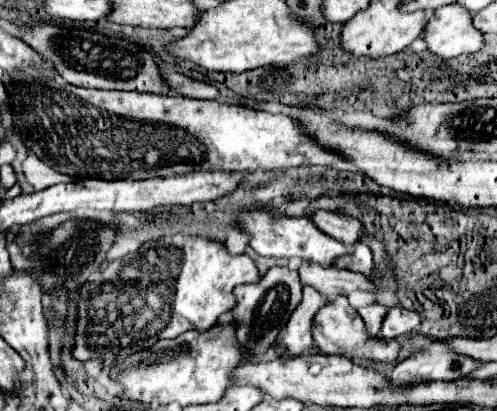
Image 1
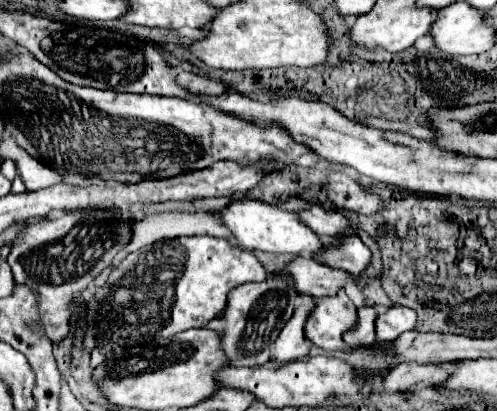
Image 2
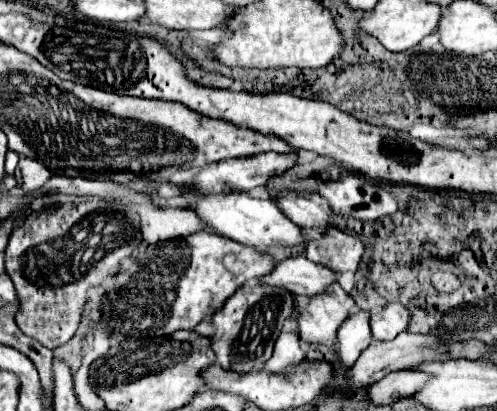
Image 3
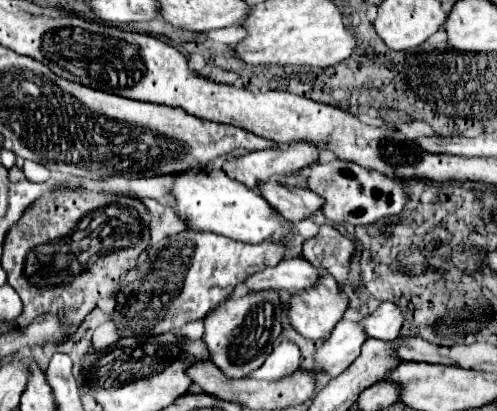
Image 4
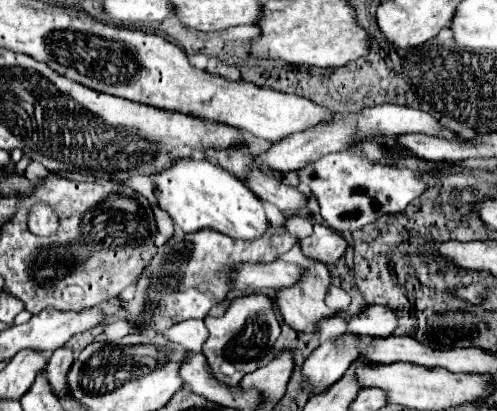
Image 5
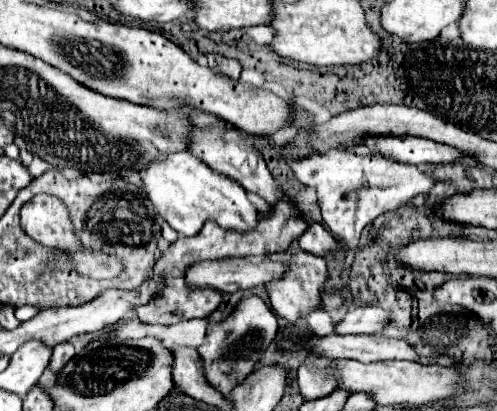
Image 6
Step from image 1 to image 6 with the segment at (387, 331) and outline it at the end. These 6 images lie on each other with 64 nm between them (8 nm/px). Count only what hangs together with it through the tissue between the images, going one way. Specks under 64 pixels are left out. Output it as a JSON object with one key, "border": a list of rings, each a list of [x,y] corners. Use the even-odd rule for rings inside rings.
{"border":[[[378,306],[350,308],[340,324],[336,324],[336,334],[376,334],[388,322],[388,314]]]}

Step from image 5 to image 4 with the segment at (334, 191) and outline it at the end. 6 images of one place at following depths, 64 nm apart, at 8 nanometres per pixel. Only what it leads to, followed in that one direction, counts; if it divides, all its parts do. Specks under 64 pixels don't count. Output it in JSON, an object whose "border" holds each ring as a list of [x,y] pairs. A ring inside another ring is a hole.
{"border":[[[334,158],[330,162],[318,162],[304,170],[304,176],[308,178],[308,188],[324,198],[322,212],[324,216],[338,224],[372,224],[384,216],[400,214],[406,200],[408,200],[408,180],[402,178],[390,178],[378,170],[362,168],[350,160]]]}

